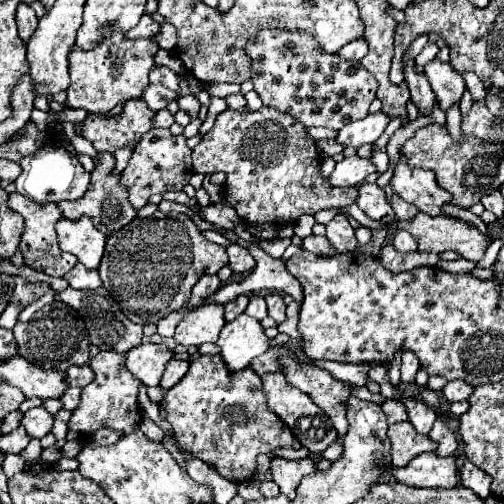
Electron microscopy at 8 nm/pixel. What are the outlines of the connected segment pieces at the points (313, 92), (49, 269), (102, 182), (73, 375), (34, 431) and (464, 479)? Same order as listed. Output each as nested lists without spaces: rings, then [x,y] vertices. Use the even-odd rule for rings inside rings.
[[[259,30],[257,36],[245,46],[245,52],[249,52],[253,60],[251,72],[255,92],[261,96],[265,106],[275,108],[279,112],[287,112],[305,126],[325,126],[333,130],[339,130],[341,126],[361,120],[369,114],[367,110],[375,98],[377,80],[361,64],[355,64],[355,60],[341,60],[335,54],[317,50],[317,42],[311,36],[285,30]]]
[[[19,192],[9,194],[7,204],[13,212],[19,212],[25,218],[25,230],[23,230],[23,236],[21,236],[21,242],[19,242],[19,252],[23,254],[25,264],[29,268],[45,272],[49,276],[65,276],[77,264],[77,258],[73,254],[61,252],[61,248],[57,244],[55,222],[61,218],[57,204],[37,204],[33,200],[29,200],[27,196],[21,196]]]
[[[99,154],[99,160],[95,162],[95,170],[91,172],[91,178],[93,178],[93,180],[91,180],[91,188],[87,190],[87,194],[85,194],[81,200],[75,200],[75,202],[59,202],[59,208],[61,208],[61,212],[63,212],[65,218],[75,220],[75,218],[79,218],[81,214],[85,214],[85,216],[89,216],[89,218],[93,220],[93,224],[95,224],[105,236],[117,232],[119,228],[123,228],[125,224],[129,224],[129,222],[135,218],[137,212],[135,212],[133,206],[129,204],[127,192],[125,192],[125,188],[121,188],[121,184],[119,184],[119,176],[113,176],[113,174],[111,174],[113,166],[115,166],[113,154]]]
[[[85,364],[81,368],[77,366],[71,366],[67,372],[65,372],[65,382],[69,388],[77,386],[77,388],[85,388],[85,384],[89,384],[93,380],[93,374],[91,374],[91,368]]]
[[[39,406],[25,412],[19,426],[25,428],[31,438],[43,438],[51,430],[51,424],[53,424],[53,416],[43,406]]]
[[[463,460],[463,466],[459,468],[459,482],[465,486],[465,488],[469,488],[469,490],[473,490],[479,498],[487,498],[489,494],[491,494],[491,490],[489,490],[489,484],[491,484],[491,476],[489,474],[485,474],[485,472],[481,472],[481,468],[477,468],[471,460]]]

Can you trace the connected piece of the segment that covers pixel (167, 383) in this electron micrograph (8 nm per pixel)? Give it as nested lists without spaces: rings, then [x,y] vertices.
[[[169,360],[167,368],[165,368],[165,374],[161,378],[161,386],[165,390],[169,390],[171,386],[175,386],[187,374],[187,370],[189,370],[189,362],[185,362],[185,360]]]

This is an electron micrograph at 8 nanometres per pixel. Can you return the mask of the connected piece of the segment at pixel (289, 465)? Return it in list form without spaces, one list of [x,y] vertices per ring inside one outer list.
[[[273,458],[273,462],[271,462],[273,482],[279,486],[281,494],[285,494],[289,500],[295,500],[301,478],[307,474],[313,474],[313,472],[317,472],[313,458],[305,458],[305,460]]]

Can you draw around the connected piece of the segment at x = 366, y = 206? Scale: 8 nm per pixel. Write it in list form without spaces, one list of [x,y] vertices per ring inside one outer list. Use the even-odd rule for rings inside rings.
[[[359,184],[357,186],[359,196],[355,200],[355,204],[373,220],[379,222],[391,222],[391,218],[395,218],[391,206],[385,202],[385,192],[377,186],[377,184]]]

